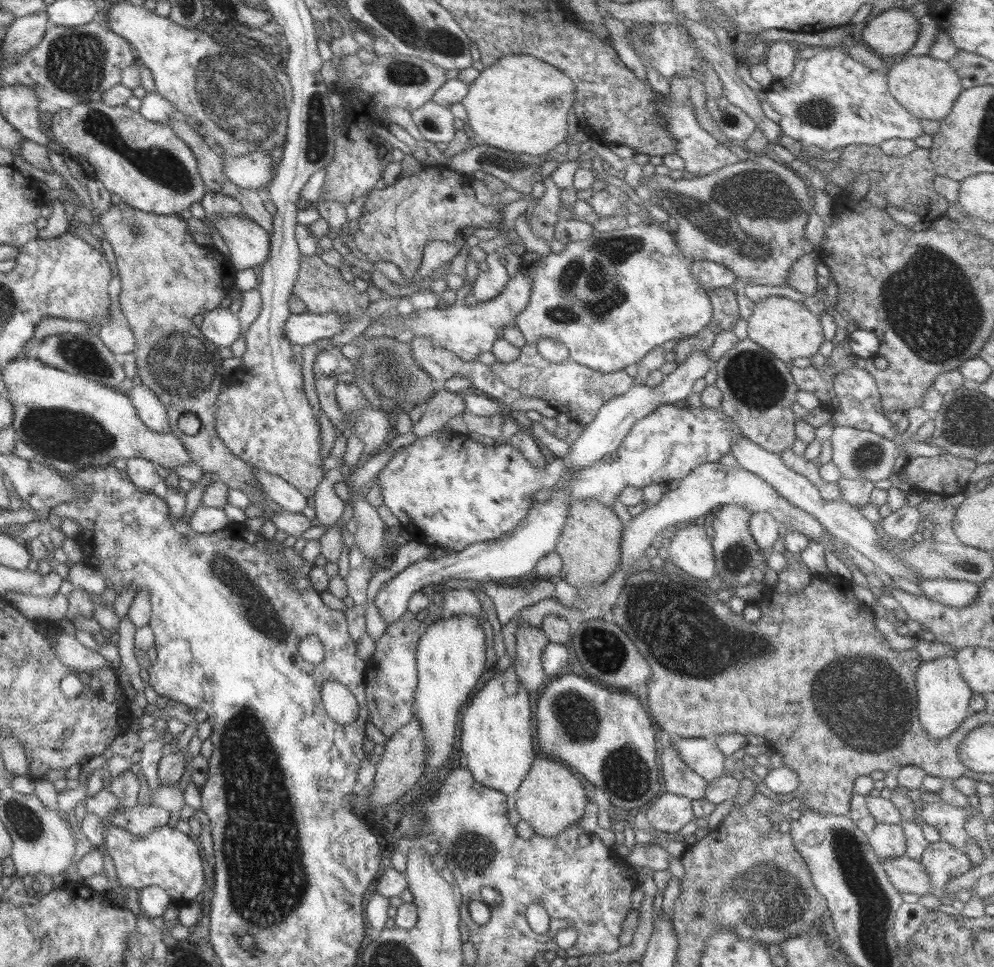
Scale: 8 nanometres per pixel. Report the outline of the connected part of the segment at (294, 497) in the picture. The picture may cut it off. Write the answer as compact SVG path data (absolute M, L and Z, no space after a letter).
M252 468L253 477L260 488L269 498L270 502L276 503L282 511L301 513L306 506L306 499L293 486L289 486L283 478Z

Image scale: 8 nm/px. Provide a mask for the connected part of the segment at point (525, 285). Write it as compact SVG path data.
M531 266L521 268L514 276L508 277L498 296L488 302L465 304L458 299L445 310L415 308L411 315L403 317L401 330L409 330L415 337L427 338L433 346L449 350L463 362L475 362L481 352L489 351L493 342L501 338L504 326L514 324L515 317L525 309L531 291L531 269Z

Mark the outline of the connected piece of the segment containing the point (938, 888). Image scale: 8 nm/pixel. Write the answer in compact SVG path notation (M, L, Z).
M941 841L927 843L918 856L918 861L927 871L927 877L931 883L929 893L938 899L946 892L944 886L949 880L972 868L965 852L955 850L947 842Z

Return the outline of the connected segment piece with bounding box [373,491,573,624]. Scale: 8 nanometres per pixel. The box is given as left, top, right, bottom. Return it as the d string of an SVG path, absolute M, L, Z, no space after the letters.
M555 491L550 501L538 503L527 512L513 531L503 534L494 542L471 544L455 554L446 554L433 559L422 559L403 568L395 577L385 582L373 596L373 605L385 624L397 621L406 611L408 598L419 590L428 590L432 585L449 580L471 580L476 583L497 582L503 579L524 577L532 574L535 564L552 552L566 518L567 506L573 502L566 491Z

